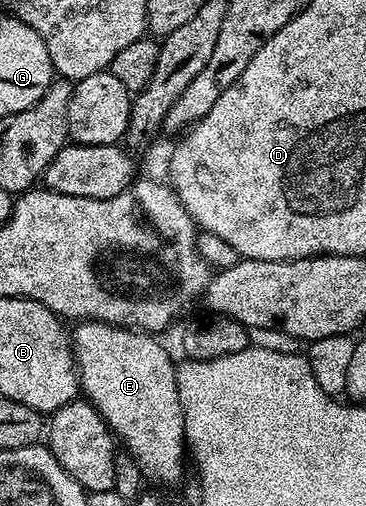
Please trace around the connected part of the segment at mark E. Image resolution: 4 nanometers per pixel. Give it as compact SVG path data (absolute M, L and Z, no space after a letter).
M80 321L71 328L70 342L72 354L76 357L78 368L78 387L83 398L87 399L97 413L108 423L108 430L119 437L126 446L127 454L140 468L145 480L157 479L160 483L172 483L184 471L184 451L186 455L186 436L184 433L184 410L180 404L180 394L176 384L177 364L172 363L168 351L159 343L155 334L117 327L115 323Z

